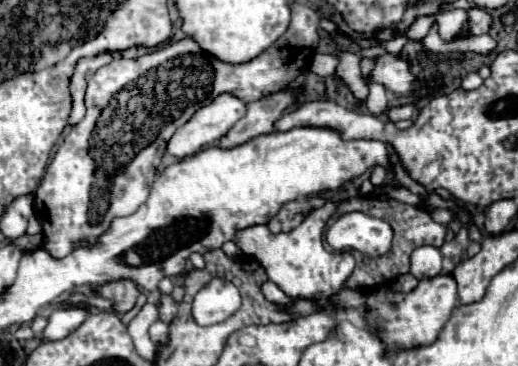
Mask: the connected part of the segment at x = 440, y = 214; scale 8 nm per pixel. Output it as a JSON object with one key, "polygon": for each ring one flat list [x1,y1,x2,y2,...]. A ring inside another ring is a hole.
{"polygon":[[435,209,435,211,431,211,431,217,433,217,433,221,447,225,455,219,455,211,453,209]]}

